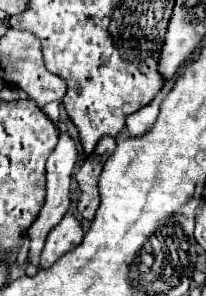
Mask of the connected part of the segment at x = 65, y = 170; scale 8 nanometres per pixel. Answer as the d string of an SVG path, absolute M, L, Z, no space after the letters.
M59 134L59 142L55 146L55 150L51 152L49 160L47 160L47 200L45 206L41 208L39 218L31 224L29 228L29 238L31 238L31 248L29 248L29 262L37 264L39 262L39 254L43 250L43 242L49 234L49 230L59 222L59 218L63 218L63 214L69 208L69 182L71 182L71 172L77 160L77 148L75 142L71 140L69 134Z

